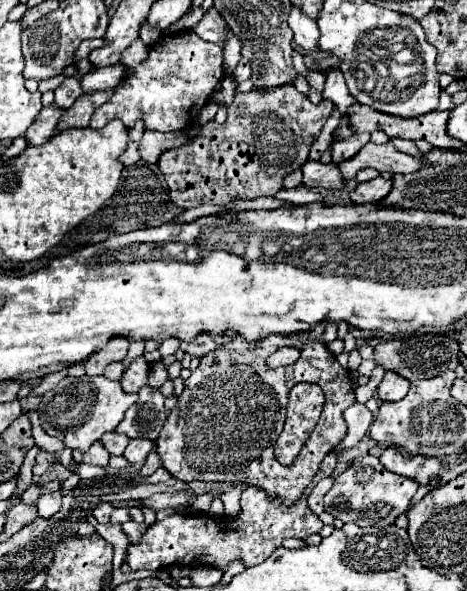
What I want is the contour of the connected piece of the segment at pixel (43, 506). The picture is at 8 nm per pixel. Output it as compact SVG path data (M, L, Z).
M56 490L54 494L44 494L38 498L36 506L38 506L38 516L40 518L52 518L58 510L60 510L60 504L62 504L62 492Z

